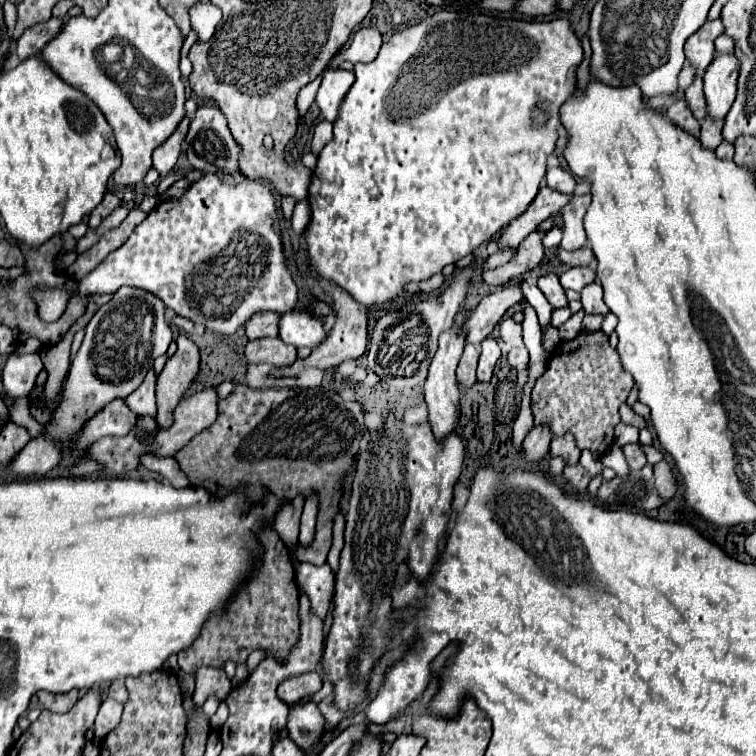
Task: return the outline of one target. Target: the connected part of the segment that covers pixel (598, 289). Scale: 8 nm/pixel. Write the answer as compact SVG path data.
M592 282L582 290L582 304L584 304L586 314L606 316L610 312L608 306L604 304L604 300L602 300L602 286L598 282Z

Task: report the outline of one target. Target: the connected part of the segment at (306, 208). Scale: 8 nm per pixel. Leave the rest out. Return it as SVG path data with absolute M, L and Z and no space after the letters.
M307 199L299 200L296 203L291 219L291 226L294 231L301 233L311 219L311 210Z

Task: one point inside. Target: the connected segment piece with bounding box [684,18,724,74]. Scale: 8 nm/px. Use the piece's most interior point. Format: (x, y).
(699, 48)

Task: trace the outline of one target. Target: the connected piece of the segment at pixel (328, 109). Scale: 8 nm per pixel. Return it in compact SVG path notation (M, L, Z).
M338 68L338 70L326 70L322 74L322 84L316 94L316 104L320 106L322 116L328 122L334 122L338 118L340 104L352 84L354 84L354 72Z

